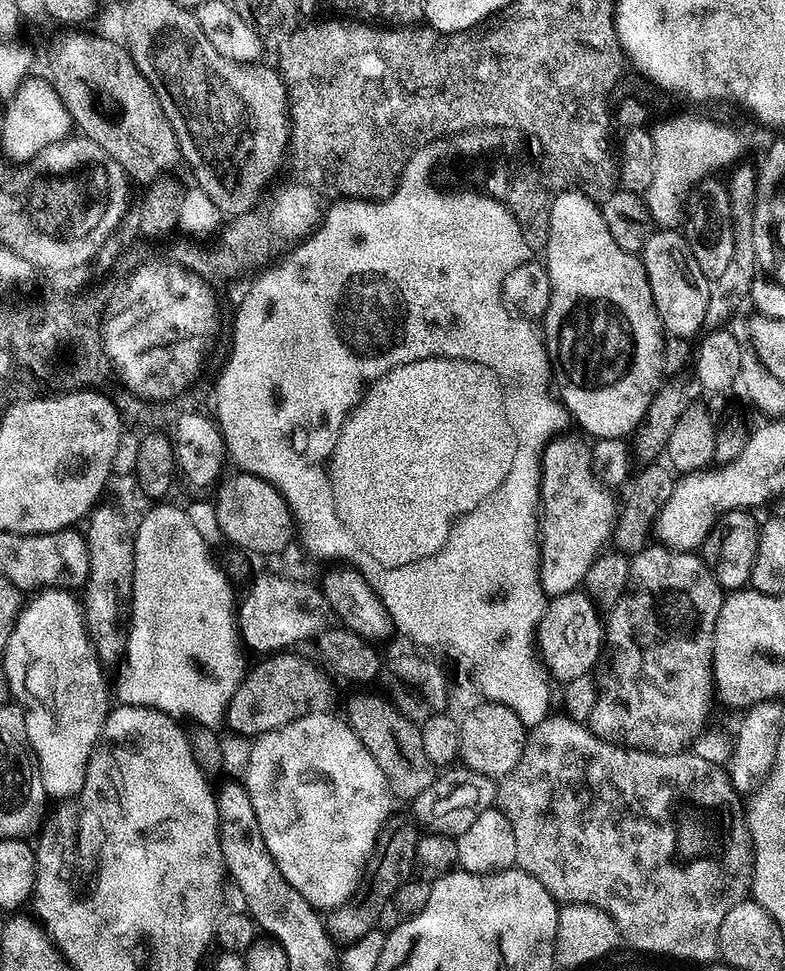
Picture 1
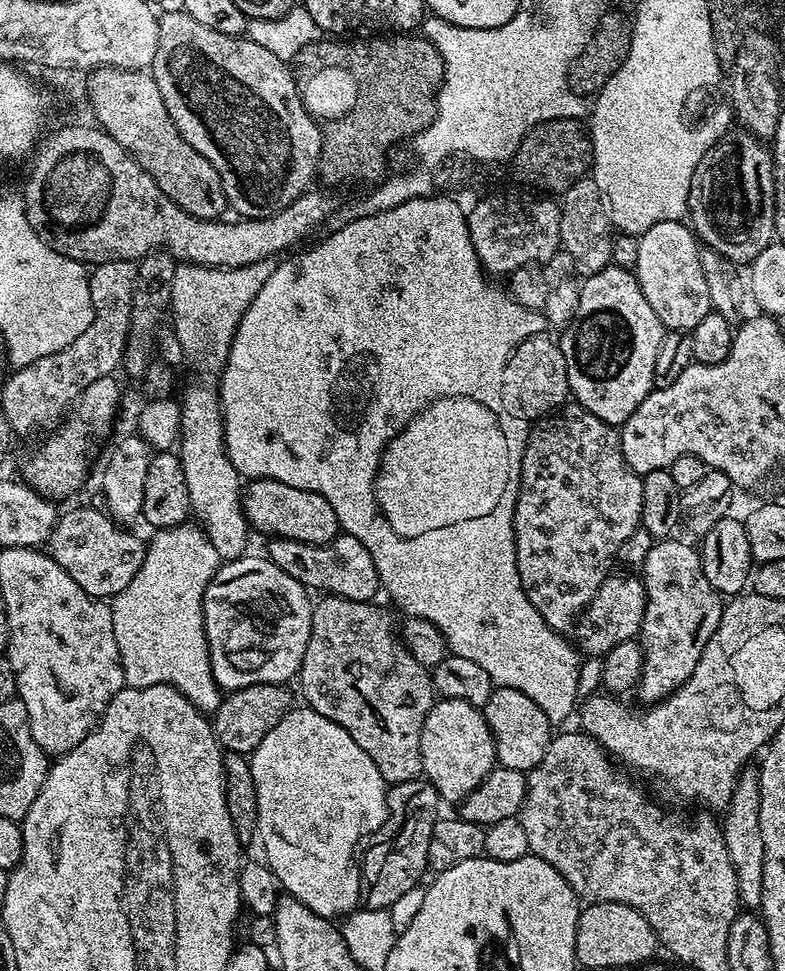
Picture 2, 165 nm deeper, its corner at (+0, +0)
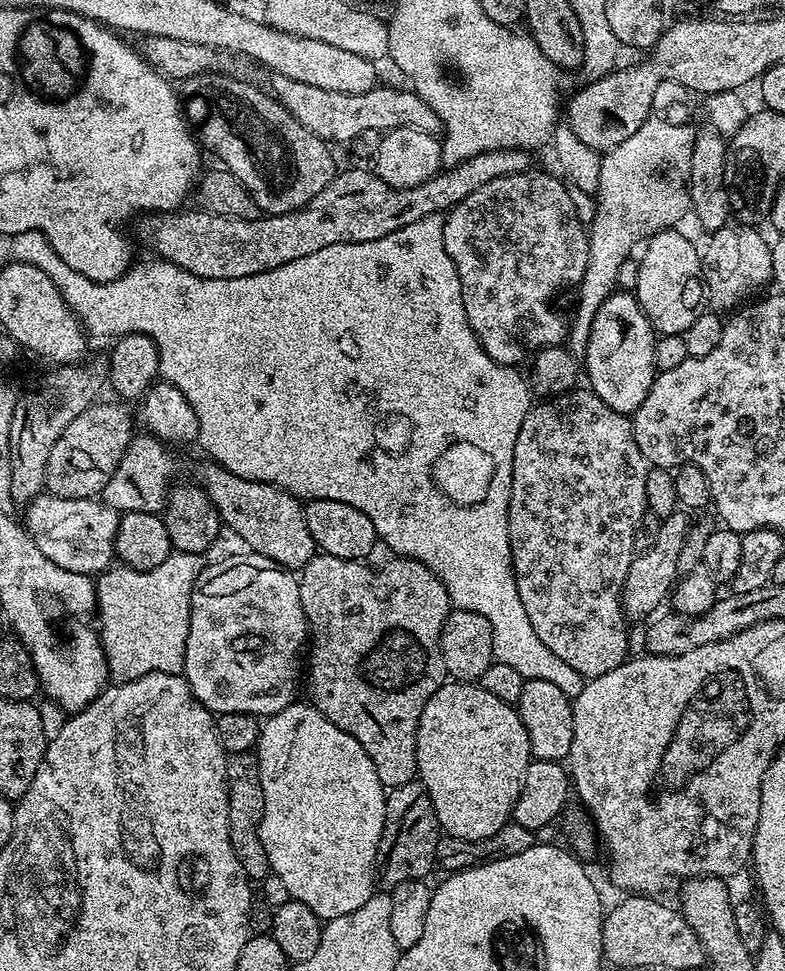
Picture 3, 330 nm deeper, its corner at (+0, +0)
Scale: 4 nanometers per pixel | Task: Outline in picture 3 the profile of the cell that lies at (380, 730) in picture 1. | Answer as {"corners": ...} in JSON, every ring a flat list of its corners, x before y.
{"corners":[[317,554,312,561,299,573,300,597,302,598,302,610,308,619,308,630,310,633,310,652,312,657,306,660,306,684,308,680,308,696,313,708,320,711,334,726,346,730,370,754,370,762,374,762,374,770,378,770,378,778,386,790,406,786,406,782,417,779,416,771,416,735,418,734,418,722,422,718,422,710,426,702,439,690,449,679,448,668,444,665,444,655,440,649,440,635,444,629,444,623,450,609,453,607,452,599,448,596,446,586,435,574,422,562,409,560,407,558,393,559,393,564,380,568,375,572,367,568,367,563,359,560,347,560,346,558,334,558]]}

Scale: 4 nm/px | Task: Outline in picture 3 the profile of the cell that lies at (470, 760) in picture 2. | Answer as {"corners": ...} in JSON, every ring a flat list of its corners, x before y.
{"corners":[[445,682,422,710,416,735,416,771,428,801,434,806,443,835,485,840,498,834,511,821,512,807,524,787,524,775,533,759,530,738,526,726,522,726,519,711,502,702,502,698,494,698,479,683]]}

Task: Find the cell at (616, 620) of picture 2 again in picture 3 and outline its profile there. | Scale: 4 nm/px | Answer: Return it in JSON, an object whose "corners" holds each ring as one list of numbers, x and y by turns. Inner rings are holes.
{"corners":[[684,510,671,512,660,521,658,538,650,550,633,555,632,565,626,574,622,599,624,601,624,615,629,621,647,621,653,614,661,611,660,603,669,599,678,579,678,553,682,551,685,540,688,539,690,527,689,513],[660,608,660,609,659,609],[652,612,652,613,651,613],[649,615,649,616,648,616],[648,616,648,617,647,617]]}

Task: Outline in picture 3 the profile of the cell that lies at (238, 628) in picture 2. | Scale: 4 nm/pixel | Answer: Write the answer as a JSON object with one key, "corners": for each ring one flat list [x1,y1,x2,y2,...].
{"corners":[[248,550,243,553,245,556,232,556,221,564,209,563,198,574,196,585,192,588,190,598,190,630,186,634,186,654,184,655,184,671,182,673,192,692,213,714,222,712,245,712,257,718,267,718,281,712,287,704,297,699,296,683,302,680,302,656,300,651,305,651,306,641,309,639,308,619,302,610,302,598,300,597,300,581,287,568,281,568,270,558,260,556,256,552]]}

